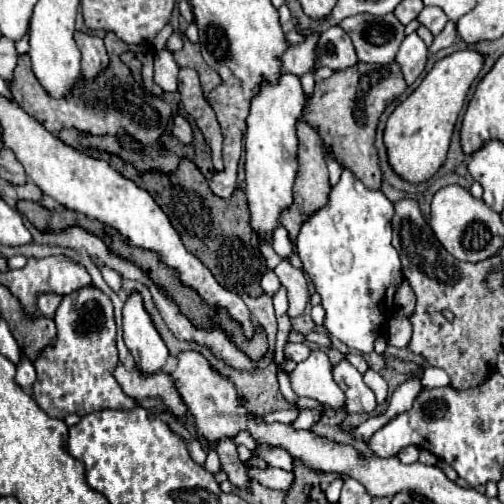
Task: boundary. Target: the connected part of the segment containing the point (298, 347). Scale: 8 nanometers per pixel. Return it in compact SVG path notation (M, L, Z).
M286 344L284 346L284 356L288 360L302 362L308 358L308 354L310 354L310 346L306 346L306 344Z

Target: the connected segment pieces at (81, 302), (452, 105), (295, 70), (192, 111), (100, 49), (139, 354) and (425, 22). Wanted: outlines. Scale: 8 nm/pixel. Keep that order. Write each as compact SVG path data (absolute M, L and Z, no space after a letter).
M88 284L86 288L78 288L78 292L70 292L70 296L62 298L62 304L56 310L56 338L52 344L42 348L38 358L34 360L34 368L38 374L38 380L32 386L32 398L36 404L54 418L66 418L68 414L90 414L100 410L132 410L138 404L138 400L128 398L116 378L112 376L112 370L118 364L118 348L116 348L116 322L114 322L114 306L112 300L94 284Z
M472 50L454 52L434 64L424 76L420 86L400 102L388 116L384 128L384 146L388 152L388 164L406 182L418 184L432 178L446 160L454 124L464 106L464 98L482 68L484 56Z
M302 30L304 34L308 34L308 38L296 46L296 48L288 48L282 56L280 56L280 62L282 62L282 70L284 72L290 72L290 74L296 74L296 76L302 76L306 72L310 72L316 64L316 54L314 54L314 48L316 48L316 32L314 30Z
M190 68L180 70L178 74L178 92L184 104L184 110L194 118L196 126L200 128L200 132L206 138L206 144L212 148L212 156L214 156L214 170L222 170L222 132L220 132L220 124L216 120L216 114L212 110L212 106L206 102L202 88L200 88L200 80L198 74Z
M74 32L74 40L78 50L82 52L82 74L86 78L94 78L108 66L108 54L100 36Z
M134 290L124 304L124 342L144 374L158 372L168 358L168 348L160 338L152 316L146 312L138 290Z
M430 6L430 8L424 8L424 10L420 12L418 22L420 22L422 26L426 26L426 28L432 32L432 36L438 36L438 34L442 32L442 28L446 26L448 18L446 18L446 14L444 14L440 8Z

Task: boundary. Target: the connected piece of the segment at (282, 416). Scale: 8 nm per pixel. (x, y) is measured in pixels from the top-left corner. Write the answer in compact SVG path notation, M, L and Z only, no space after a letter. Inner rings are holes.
M290 408L290 410L284 410L284 412L268 412L268 414L262 414L262 416L254 416L254 414L248 414L252 420L266 420L266 424L272 424L272 422L292 422L296 416L298 416L298 410L296 408Z

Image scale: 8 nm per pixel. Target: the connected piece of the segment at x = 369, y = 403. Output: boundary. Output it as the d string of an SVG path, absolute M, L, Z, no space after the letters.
M340 360L334 368L332 368L334 380L336 384L342 388L346 402L344 402L344 412L352 414L370 414L376 408L376 398L374 392L364 384L362 374L348 362L348 360Z

